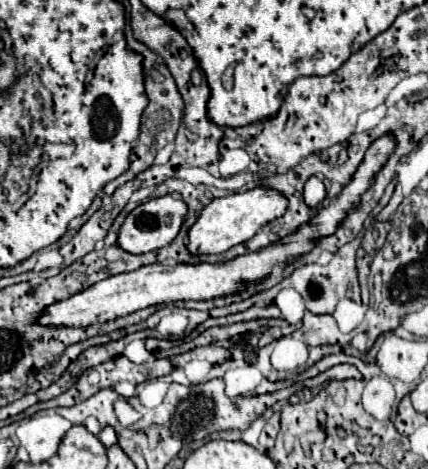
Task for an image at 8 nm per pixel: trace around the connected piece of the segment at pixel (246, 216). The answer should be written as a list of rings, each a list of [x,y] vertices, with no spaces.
[[[255,187],[251,191],[233,193],[233,195],[227,195],[221,199],[213,199],[201,211],[197,221],[189,229],[187,249],[191,255],[219,255],[219,253],[227,251],[229,247],[251,239],[259,227],[281,217],[285,213],[285,209],[287,209],[285,197],[273,189],[263,189],[263,187]]]

